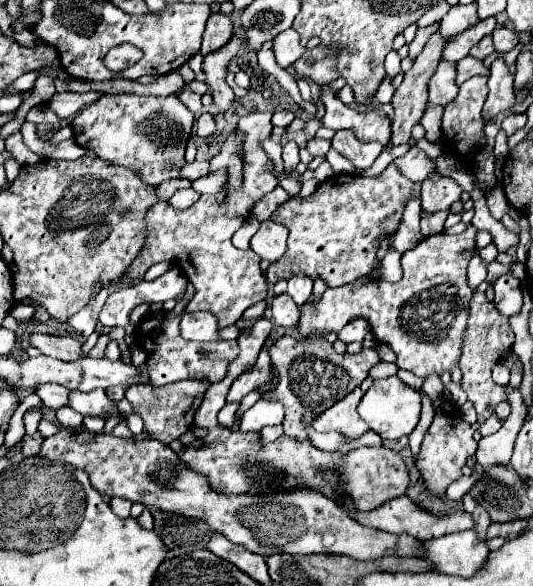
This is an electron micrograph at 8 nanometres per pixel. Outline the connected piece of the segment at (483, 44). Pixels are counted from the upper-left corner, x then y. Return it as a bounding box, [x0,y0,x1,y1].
[469,35,493,59]

